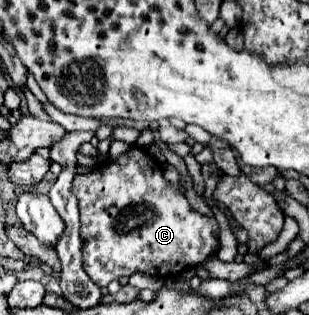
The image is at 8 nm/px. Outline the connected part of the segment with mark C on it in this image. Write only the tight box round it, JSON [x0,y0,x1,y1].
[73,144,217,288]

